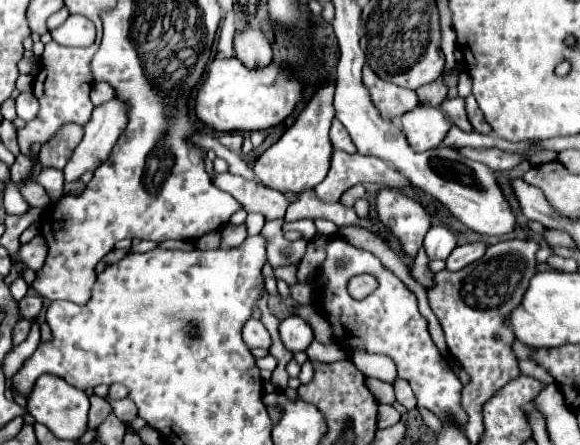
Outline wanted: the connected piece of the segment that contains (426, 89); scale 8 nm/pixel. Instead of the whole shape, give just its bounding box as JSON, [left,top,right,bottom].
[417,78,448,107]

